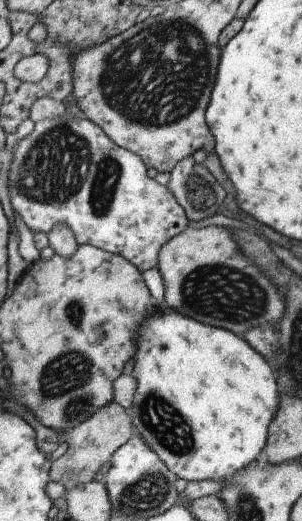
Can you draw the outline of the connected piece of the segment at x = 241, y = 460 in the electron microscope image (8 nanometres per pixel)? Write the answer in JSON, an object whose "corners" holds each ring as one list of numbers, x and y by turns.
{"corners":[[162,306,152,311,152,314,145,318,141,325,138,325,136,334,133,338,136,348,134,349,134,367,132,377,137,382,136,391,133,395,131,407,128,410,130,418,133,422,134,433,141,438,160,458,167,468,178,478,183,478,193,481,205,481,205,479,213,479,213,481,223,481,232,476,241,468,247,467,250,463,256,461,265,447,269,423,272,422,273,416,278,408,279,403,279,383,276,379,276,374,273,365,267,361,258,351,255,351,249,342,241,335,223,331,219,327,213,325,205,325,199,323,191,317,181,315,181,312,176,312,173,308]]}

